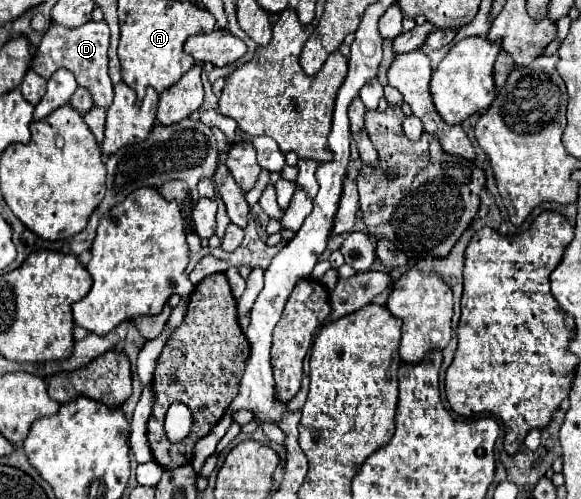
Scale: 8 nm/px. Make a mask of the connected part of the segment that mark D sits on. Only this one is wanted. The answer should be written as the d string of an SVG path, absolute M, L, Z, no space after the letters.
M91 20L85 26L77 26L77 28L51 24L41 40L37 56L31 62L31 68L45 80L59 68L71 70L79 86L85 86L93 94L95 106L109 108L113 102L113 84L107 68L107 48L109 48L109 26L105 26L105 22Z

